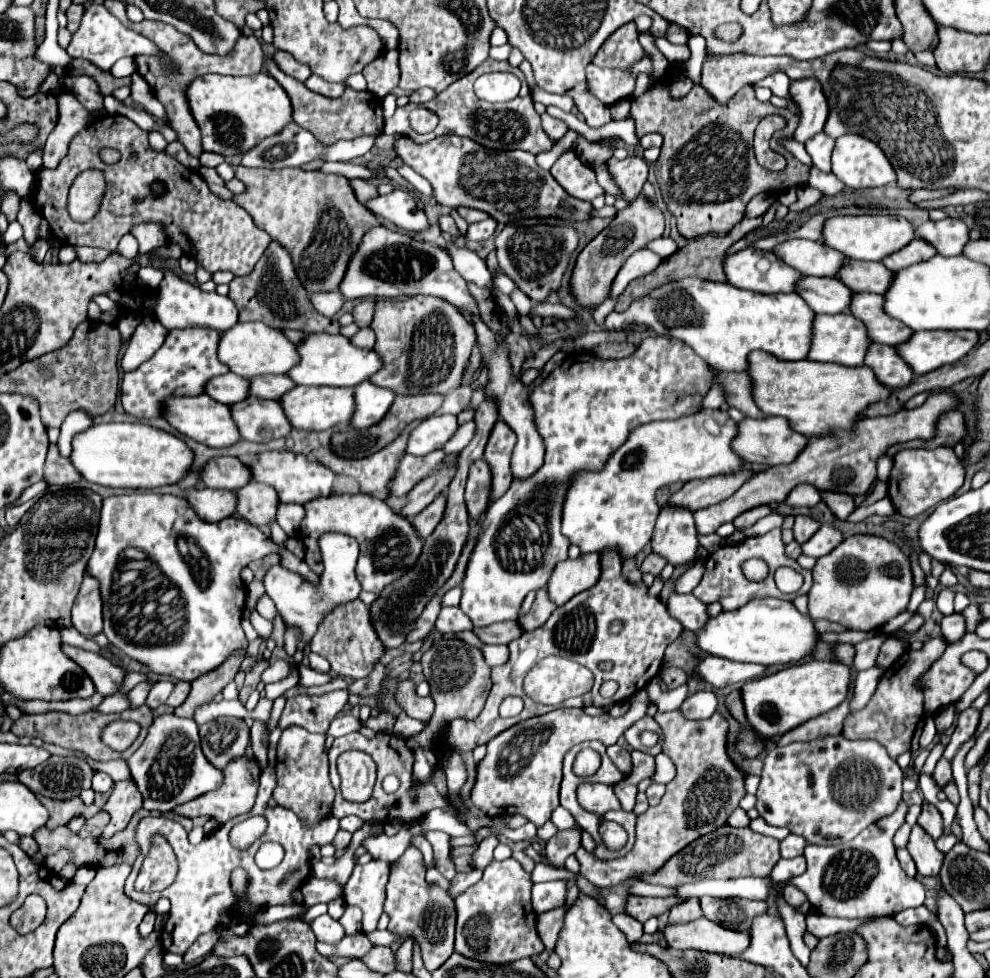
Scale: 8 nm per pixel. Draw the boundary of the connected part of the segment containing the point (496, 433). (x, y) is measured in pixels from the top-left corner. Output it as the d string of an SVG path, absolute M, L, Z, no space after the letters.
M498 420L484 452L484 460L492 470L492 500L502 496L512 482L510 458L514 446L516 446L516 434L510 430L510 426Z

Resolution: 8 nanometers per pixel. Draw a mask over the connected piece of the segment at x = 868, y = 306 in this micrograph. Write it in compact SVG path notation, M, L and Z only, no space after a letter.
M854 294L850 312L866 322L870 338L874 338L874 342L898 346L908 342L912 336L912 330L906 324L886 314L884 298L880 294Z

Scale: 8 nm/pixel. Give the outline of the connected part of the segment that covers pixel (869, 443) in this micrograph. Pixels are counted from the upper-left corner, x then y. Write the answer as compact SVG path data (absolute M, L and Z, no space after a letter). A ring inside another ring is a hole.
M932 392L928 394L928 400L914 408L914 410L900 410L888 416L878 416L878 418L866 418L862 426L858 426L858 434L854 438L846 438L846 434L838 434L838 438L812 438L802 450L802 456L796 458L794 464L790 466L770 466L746 480L732 496L726 500L696 510L694 520L696 520L696 530L698 534L714 534L718 526L732 522L736 516L740 516L746 510L752 510L762 504L772 504L772 502L782 502L786 494L800 482L810 482L818 490L824 492L840 492L840 494L850 494L850 496L866 496L876 482L876 462L886 454L886 450L894 444L902 444L906 440L930 440L936 436L936 422L940 420L942 414L956 410L962 404L962 400L952 394L952 392Z

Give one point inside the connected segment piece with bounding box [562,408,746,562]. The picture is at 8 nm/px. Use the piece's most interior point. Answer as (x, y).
(616, 509)

